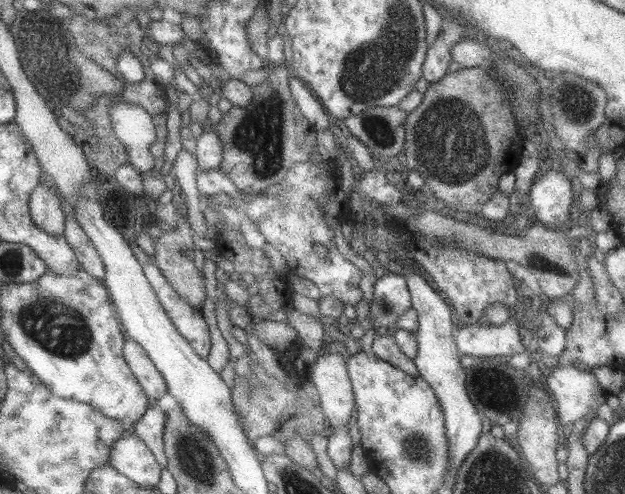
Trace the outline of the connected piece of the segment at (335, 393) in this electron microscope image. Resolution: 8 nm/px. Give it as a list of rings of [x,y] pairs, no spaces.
[[[329,349],[317,358],[311,370],[311,380],[318,390],[329,431],[341,428],[350,419],[355,399],[344,359],[334,349]]]

